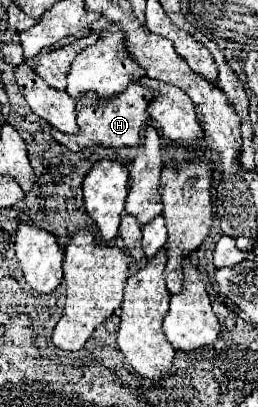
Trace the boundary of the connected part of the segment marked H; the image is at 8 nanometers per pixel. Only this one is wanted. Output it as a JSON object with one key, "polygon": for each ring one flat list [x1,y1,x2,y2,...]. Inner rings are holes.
{"polygon":[[131,82,113,102,107,102,105,106,86,106,83,102,77,102,77,124,79,132,77,134,63,134,57,128,51,128,51,136,69,148,71,152,79,152,83,148,91,146,107,146,107,148,121,148,121,146,137,146,137,140,141,136,141,124,149,122,147,114,147,102,151,100,151,90]]}

